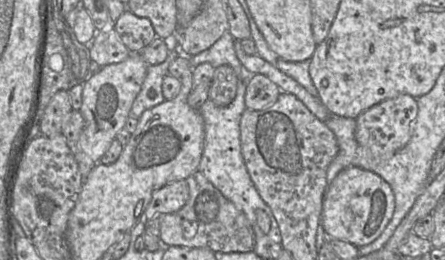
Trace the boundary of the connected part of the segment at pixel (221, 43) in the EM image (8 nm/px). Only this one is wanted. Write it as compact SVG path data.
M226 31L211 47L199 54L190 57L191 69L202 63L210 63L217 68L221 65L231 66L239 80L243 80L247 86L256 75L248 71L240 62L235 51L235 39L229 31Z

